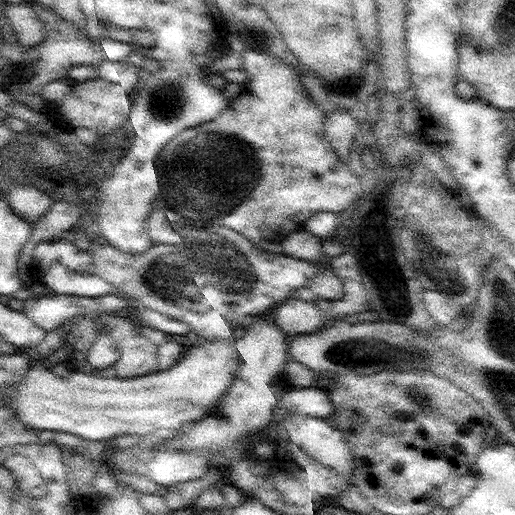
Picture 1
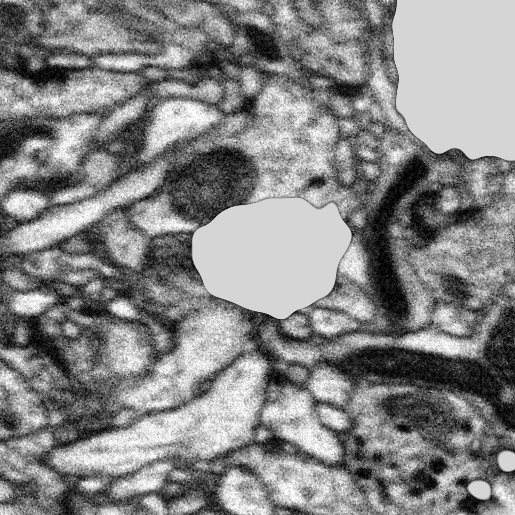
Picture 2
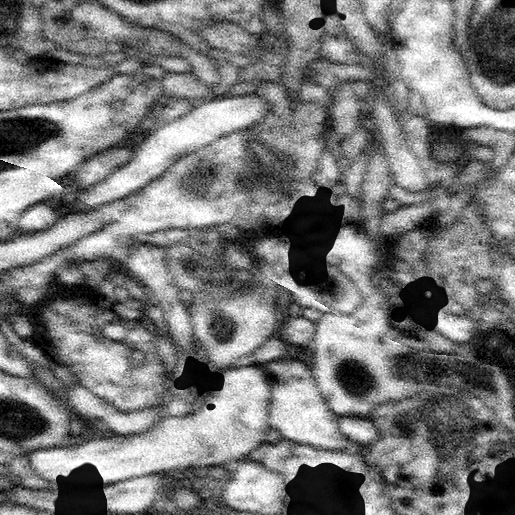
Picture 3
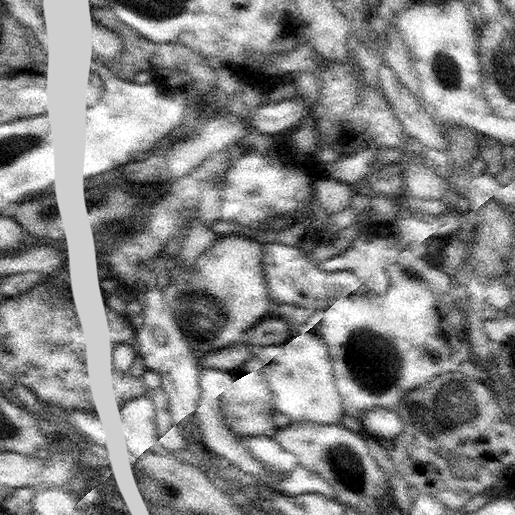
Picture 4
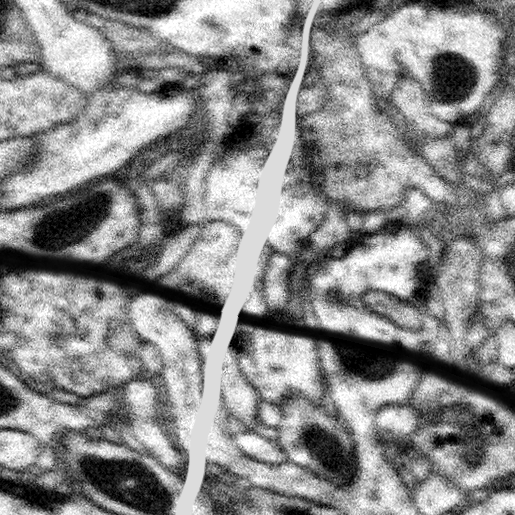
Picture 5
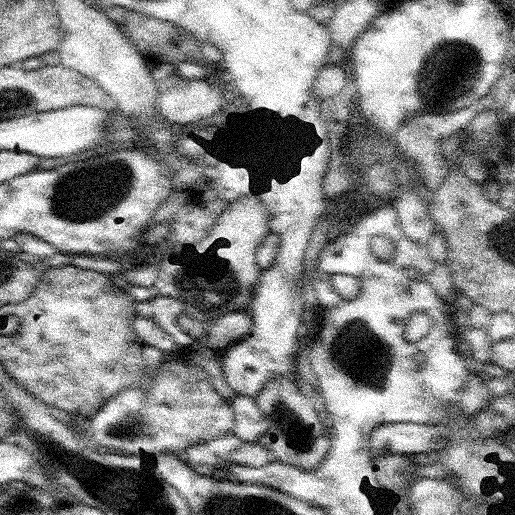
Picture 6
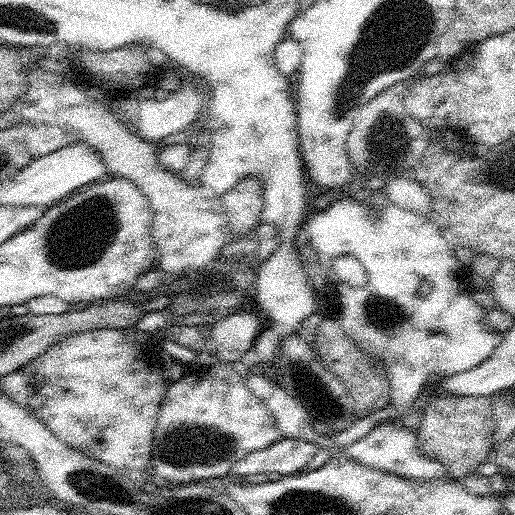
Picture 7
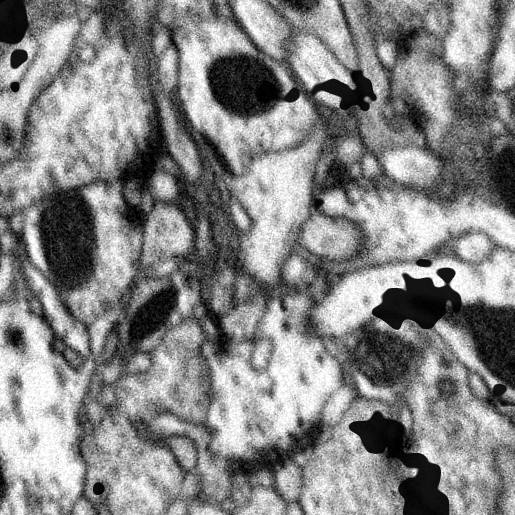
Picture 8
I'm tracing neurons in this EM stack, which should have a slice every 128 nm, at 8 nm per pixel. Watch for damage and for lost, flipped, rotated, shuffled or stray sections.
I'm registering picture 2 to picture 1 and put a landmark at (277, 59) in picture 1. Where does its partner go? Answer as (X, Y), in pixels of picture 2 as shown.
(281, 70)

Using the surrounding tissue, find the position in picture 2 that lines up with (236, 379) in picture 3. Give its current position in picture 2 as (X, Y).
(223, 374)

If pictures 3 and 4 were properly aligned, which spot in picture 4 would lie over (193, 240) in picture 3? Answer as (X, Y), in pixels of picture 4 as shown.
(202, 252)

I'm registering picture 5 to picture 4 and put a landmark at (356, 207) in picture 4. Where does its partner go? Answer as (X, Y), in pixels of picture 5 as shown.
(353, 216)

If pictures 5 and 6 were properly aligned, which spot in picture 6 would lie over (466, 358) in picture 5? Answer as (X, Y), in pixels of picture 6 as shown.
(467, 330)

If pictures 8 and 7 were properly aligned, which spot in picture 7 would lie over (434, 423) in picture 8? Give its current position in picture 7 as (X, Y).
(455, 118)

